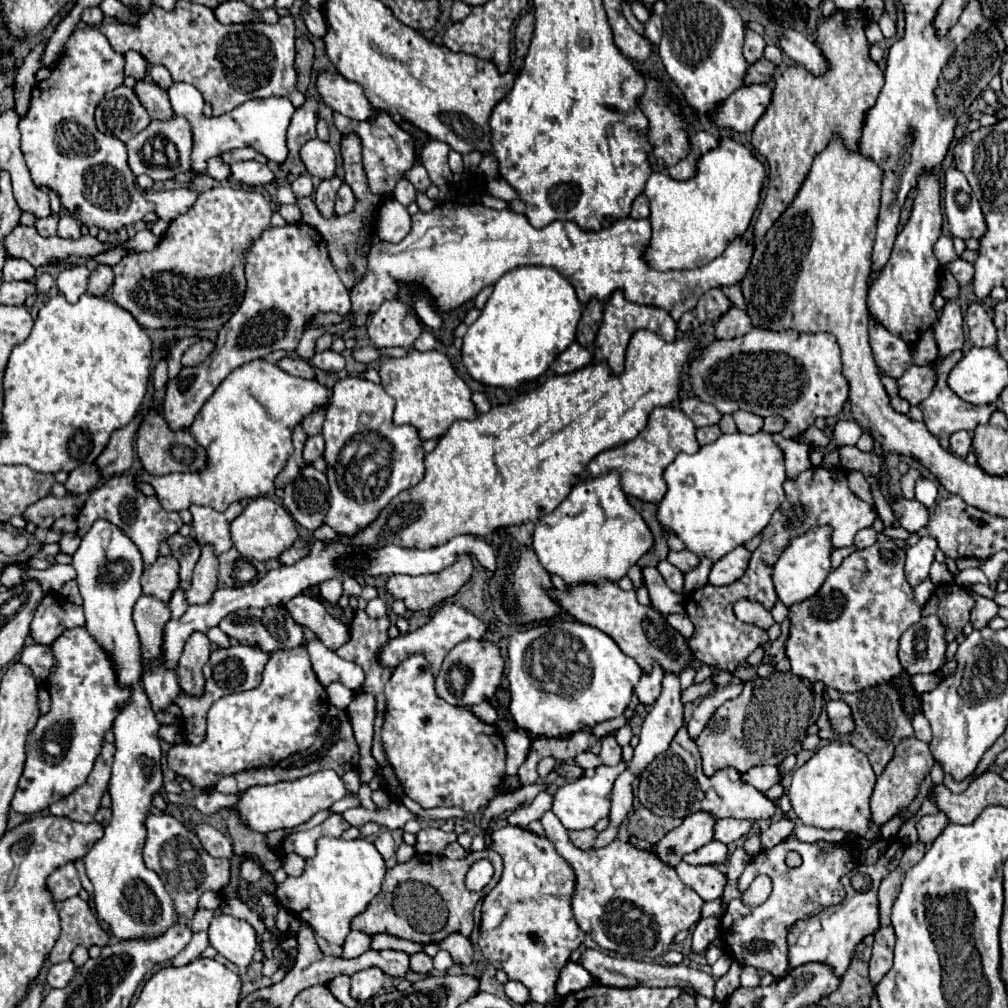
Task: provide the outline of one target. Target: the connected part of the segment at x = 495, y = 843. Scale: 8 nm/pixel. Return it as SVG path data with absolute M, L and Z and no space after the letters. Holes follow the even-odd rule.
M508 825L492 831L492 849L504 859L504 871L498 885L482 900L480 929L488 933L484 935L484 941L480 941L480 951L484 953L488 963L492 963L496 969L502 969L510 979L522 981L522 985L528 987L532 1001L548 1003L556 997L554 985L558 981L560 969L568 963L570 953L576 951L584 941L584 931L574 921L570 907L576 883L574 871L556 853L554 845L546 837L538 837L522 827ZM532 935L538 935L540 941L534 943Z

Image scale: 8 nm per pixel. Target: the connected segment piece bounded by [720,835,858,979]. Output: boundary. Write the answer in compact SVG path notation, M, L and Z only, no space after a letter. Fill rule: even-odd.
M792 835L772 849L762 849L756 857L750 859L744 873L738 877L738 889L746 891L748 881L756 875L768 875L774 883L770 897L758 907L746 907L740 899L732 899L728 903L726 913L720 919L720 937L726 951L742 965L750 965L756 969L764 969L772 973L776 979L788 975L788 947L786 933L794 921L806 919L806 915L816 913L822 907L836 905L844 897L844 887L840 885L840 877L856 869L856 861L852 859L850 847L832 847L830 843L800 843ZM796 851L802 857L800 867L786 865L786 853Z

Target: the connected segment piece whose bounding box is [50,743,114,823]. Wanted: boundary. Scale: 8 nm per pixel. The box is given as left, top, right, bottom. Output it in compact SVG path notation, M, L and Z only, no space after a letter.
M104 743L102 751L100 751L100 757L96 759L94 769L88 775L86 783L80 785L68 797L52 803L50 813L68 817L68 819L74 819L74 821L80 821L80 823L92 823L94 813L100 807L100 799L102 799L104 791L108 789L112 757L114 757L114 745Z

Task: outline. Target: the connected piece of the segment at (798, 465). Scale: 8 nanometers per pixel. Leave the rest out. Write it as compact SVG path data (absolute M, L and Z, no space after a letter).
M780 433L772 435L774 441L780 445L782 453L784 453L784 461L786 461L786 475L790 479L796 479L798 473L806 471L808 467L812 467L810 463L810 451L812 447L806 443L796 443L792 439L780 439Z

